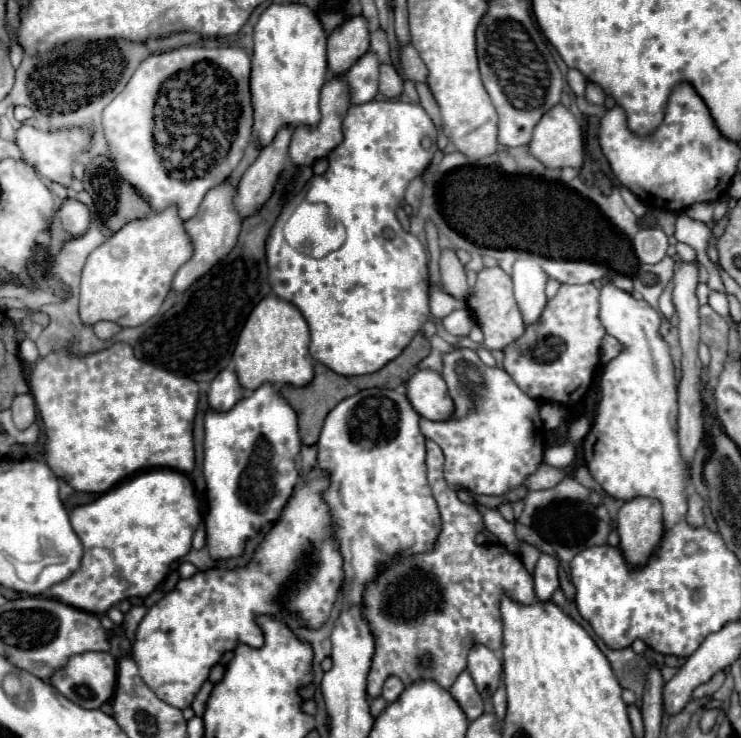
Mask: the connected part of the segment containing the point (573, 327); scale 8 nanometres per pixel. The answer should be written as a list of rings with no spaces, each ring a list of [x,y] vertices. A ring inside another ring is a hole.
[[[563,283],[555,297],[549,299],[539,321],[529,325],[529,331],[503,349],[503,367],[533,399],[561,405],[577,403],[592,384],[594,371],[600,363],[603,335],[605,327],[599,321],[599,291],[595,291],[595,285]]]

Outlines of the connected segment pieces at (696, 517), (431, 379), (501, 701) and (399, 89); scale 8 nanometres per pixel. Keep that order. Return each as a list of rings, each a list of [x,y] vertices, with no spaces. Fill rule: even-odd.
[[[691,491],[691,495],[689,495],[687,521],[689,521],[693,527],[701,527],[703,521],[705,521],[705,517],[703,517],[703,499],[701,499],[701,495],[697,495],[695,491]]]
[[[419,369],[409,377],[407,399],[421,417],[431,421],[445,421],[453,413],[445,379],[433,369]]]
[[[501,681],[501,685],[497,687],[497,691],[493,693],[493,705],[495,705],[495,715],[499,719],[503,719],[505,715],[505,705],[507,705],[507,699],[505,699],[505,683]]]
[[[381,65],[381,79],[379,79],[379,93],[383,93],[387,99],[399,97],[403,93],[403,79],[395,71],[393,65]]]

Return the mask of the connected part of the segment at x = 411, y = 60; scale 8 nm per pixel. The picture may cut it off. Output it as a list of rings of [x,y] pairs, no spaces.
[[[405,45],[401,49],[401,63],[403,63],[403,79],[413,79],[413,81],[421,81],[421,83],[427,81],[427,67],[419,59],[413,45]]]

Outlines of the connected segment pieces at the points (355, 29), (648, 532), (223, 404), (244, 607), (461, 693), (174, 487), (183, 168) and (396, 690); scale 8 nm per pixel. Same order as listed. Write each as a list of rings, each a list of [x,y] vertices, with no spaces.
[[[363,15],[347,19],[329,33],[327,63],[333,75],[345,75],[349,67],[369,49],[369,23]]]
[[[649,497],[625,501],[617,515],[617,531],[627,563],[643,565],[663,535],[661,503]]]
[[[223,369],[213,381],[209,389],[209,405],[217,411],[231,409],[239,399],[243,397],[243,387],[239,385],[239,379],[235,371]]]
[[[319,467],[307,471],[247,565],[235,569],[211,567],[189,579],[179,579],[175,589],[147,611],[135,635],[133,659],[139,665],[141,679],[159,699],[185,709],[225,651],[233,651],[239,643],[263,647],[265,637],[257,625],[257,615],[273,615],[283,623],[293,619],[307,629],[319,629],[329,621],[345,571],[337,527],[323,497],[327,489],[327,471]]]
[[[463,671],[457,677],[457,681],[453,683],[453,687],[449,691],[457,699],[457,703],[461,705],[461,709],[465,711],[469,721],[475,721],[479,715],[483,715],[483,697],[479,695],[479,691],[473,683],[473,677],[467,671]]]
[[[151,469],[123,481],[119,487],[101,495],[97,501],[75,507],[71,511],[71,525],[85,547],[85,555],[79,571],[75,571],[69,579],[53,585],[47,591],[47,597],[55,597],[71,607],[77,607],[95,615],[107,613],[111,607],[115,607],[117,603],[129,597],[145,599],[163,581],[167,567],[175,559],[181,559],[189,553],[193,533],[199,527],[201,519],[203,517],[199,511],[199,499],[193,491],[193,483],[181,471]]]
[[[183,45],[183,47],[159,53],[159,55],[149,55],[147,59],[143,59],[143,63],[137,67],[133,77],[125,85],[125,89],[105,107],[103,127],[105,127],[105,137],[107,137],[107,143],[109,143],[109,155],[115,161],[119,177],[127,179],[139,191],[139,195],[143,195],[151,203],[153,211],[161,211],[163,207],[169,207],[171,203],[177,203],[181,219],[191,219],[195,215],[199,203],[203,201],[205,193],[209,189],[213,189],[215,185],[219,185],[221,181],[225,181],[231,175],[231,171],[239,165],[239,161],[243,157],[243,151],[249,145],[251,135],[253,135],[253,105],[251,105],[249,77],[251,77],[251,57],[247,55],[247,51],[243,47],[213,47],[213,49],[207,49],[207,47]]]
[[[389,677],[387,681],[385,681],[385,685],[383,685],[383,699],[387,701],[387,703],[393,703],[399,695],[401,695],[401,691],[405,689],[405,685],[403,685],[403,681],[399,679],[399,677]]]

